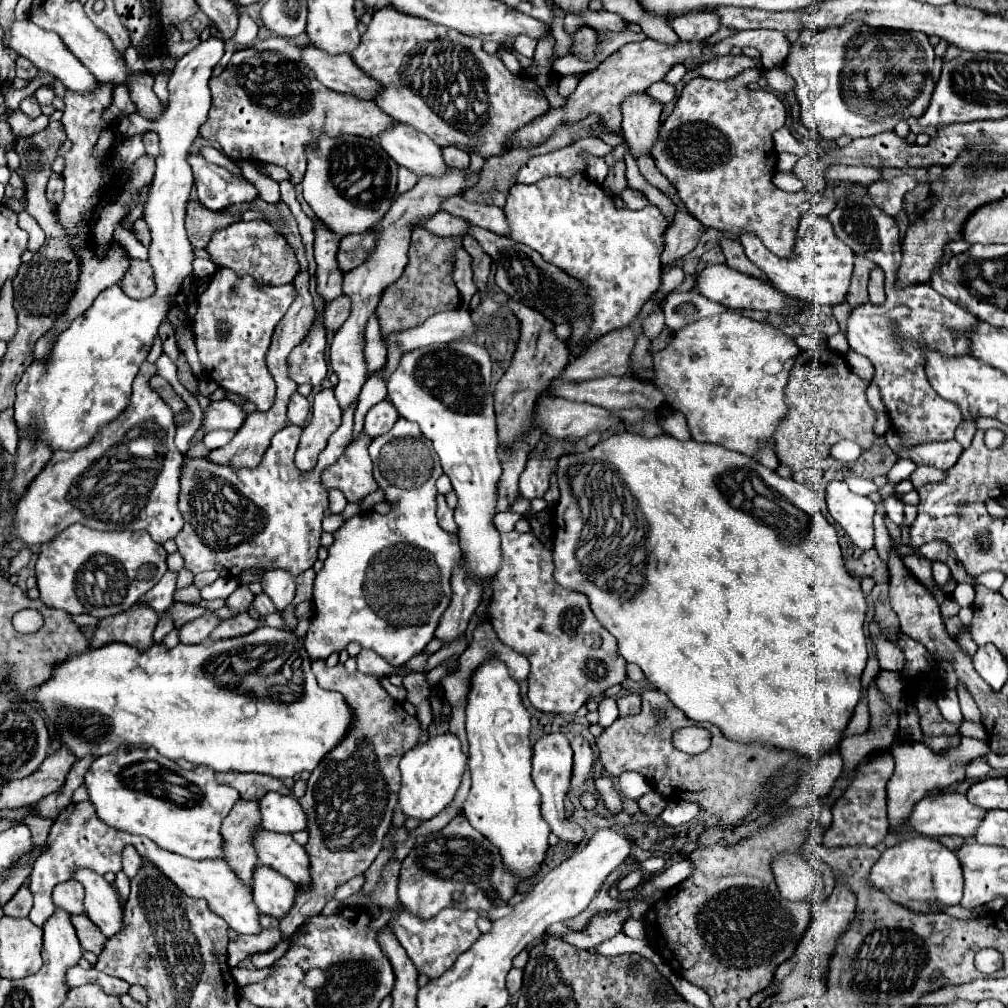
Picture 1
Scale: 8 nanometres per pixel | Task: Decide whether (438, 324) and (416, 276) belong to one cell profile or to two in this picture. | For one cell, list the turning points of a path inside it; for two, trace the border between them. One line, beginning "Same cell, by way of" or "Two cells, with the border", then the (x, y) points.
Two cells, with the border (387, 337), (394, 332), (418, 327), (425, 323), (429, 317), (437, 313), (460, 308)

